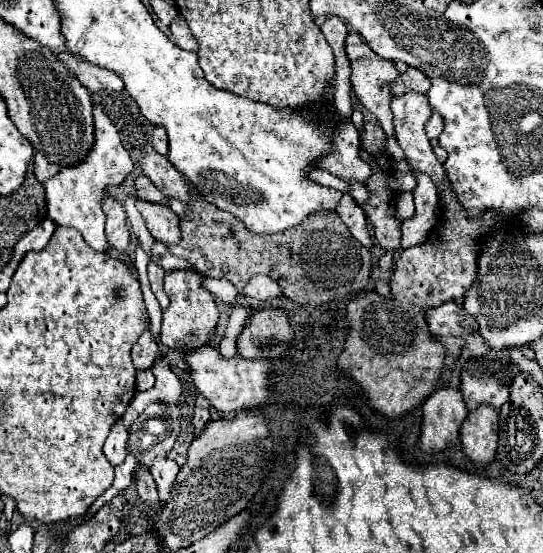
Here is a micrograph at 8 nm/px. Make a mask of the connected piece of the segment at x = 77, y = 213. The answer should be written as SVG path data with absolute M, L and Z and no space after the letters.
M103 106L94 107L93 122L95 122L95 142L89 154L79 164L61 168L61 172L45 180L43 186L47 194L47 216L59 226L77 228L91 248L105 252L109 244L103 234L105 214L101 210L101 198L109 186L117 186L123 182L123 178L133 170L133 162L129 158L129 152L123 148L113 122L103 112Z

